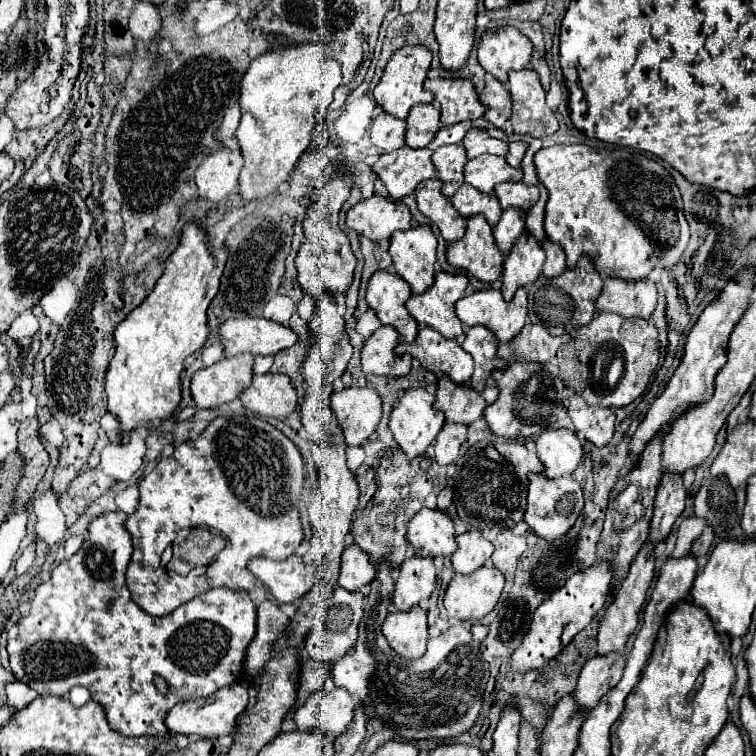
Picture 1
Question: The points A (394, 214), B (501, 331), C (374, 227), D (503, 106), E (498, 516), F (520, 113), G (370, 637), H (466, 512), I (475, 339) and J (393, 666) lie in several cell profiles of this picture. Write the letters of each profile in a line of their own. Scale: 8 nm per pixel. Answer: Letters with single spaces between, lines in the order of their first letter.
A C
B
D
E H
F
G J
I

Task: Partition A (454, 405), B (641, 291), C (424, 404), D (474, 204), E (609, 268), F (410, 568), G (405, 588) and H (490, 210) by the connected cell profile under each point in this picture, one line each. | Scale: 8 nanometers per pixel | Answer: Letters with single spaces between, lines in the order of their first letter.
A
B
C
D H
E
F G

